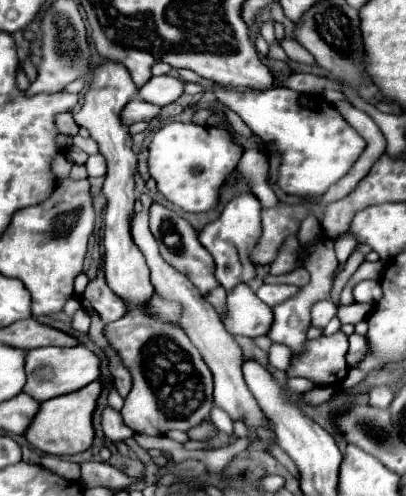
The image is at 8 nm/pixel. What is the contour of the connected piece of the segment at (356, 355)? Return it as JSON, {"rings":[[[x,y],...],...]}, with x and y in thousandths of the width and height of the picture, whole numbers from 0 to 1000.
{"rings":[[[877,669],[857,685],[862,685],[862,706],[852,714],[852,730],[862,742],[877,742],[892,730],[892,722],[901,722],[906,714],[906,685],[901,677],[887,677]]]}

